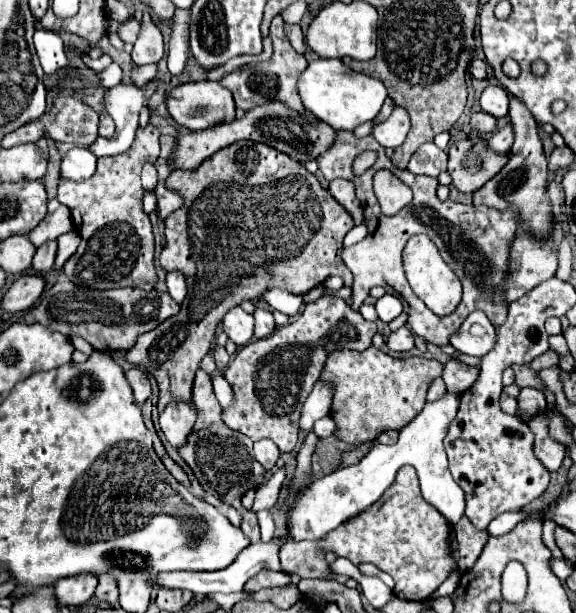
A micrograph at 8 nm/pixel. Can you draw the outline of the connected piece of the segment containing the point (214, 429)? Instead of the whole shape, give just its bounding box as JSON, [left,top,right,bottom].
[178,369,266,543]

